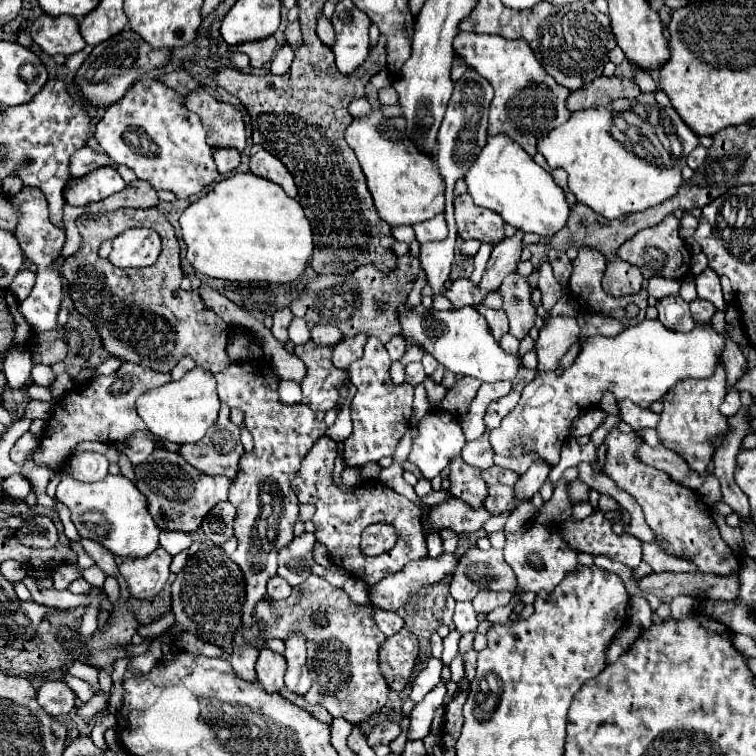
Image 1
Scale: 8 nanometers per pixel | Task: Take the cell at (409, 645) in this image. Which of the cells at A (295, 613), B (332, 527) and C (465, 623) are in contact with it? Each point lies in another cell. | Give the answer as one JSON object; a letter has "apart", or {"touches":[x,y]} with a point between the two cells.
{"A":{"touches":[378,665]},"B":"apart","C":"apart"}

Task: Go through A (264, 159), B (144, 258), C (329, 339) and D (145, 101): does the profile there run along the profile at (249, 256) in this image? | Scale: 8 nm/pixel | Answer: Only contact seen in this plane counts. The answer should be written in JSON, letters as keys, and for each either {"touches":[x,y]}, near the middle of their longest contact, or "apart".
{"A":{"touches":[273,182]},"B":"apart","C":"apart","D":{"touches":[207,189]}}

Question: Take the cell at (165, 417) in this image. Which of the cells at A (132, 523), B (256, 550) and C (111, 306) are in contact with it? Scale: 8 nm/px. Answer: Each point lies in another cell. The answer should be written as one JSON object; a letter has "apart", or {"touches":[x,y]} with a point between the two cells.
{"A":"apart","B":{"touches":[216,388]},"C":{"touches":[206,369]}}

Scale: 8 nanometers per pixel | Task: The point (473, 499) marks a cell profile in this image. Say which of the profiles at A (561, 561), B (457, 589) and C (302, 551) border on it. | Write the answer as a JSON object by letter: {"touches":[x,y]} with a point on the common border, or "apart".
{"A":"apart","B":"apart","C":"apart"}

